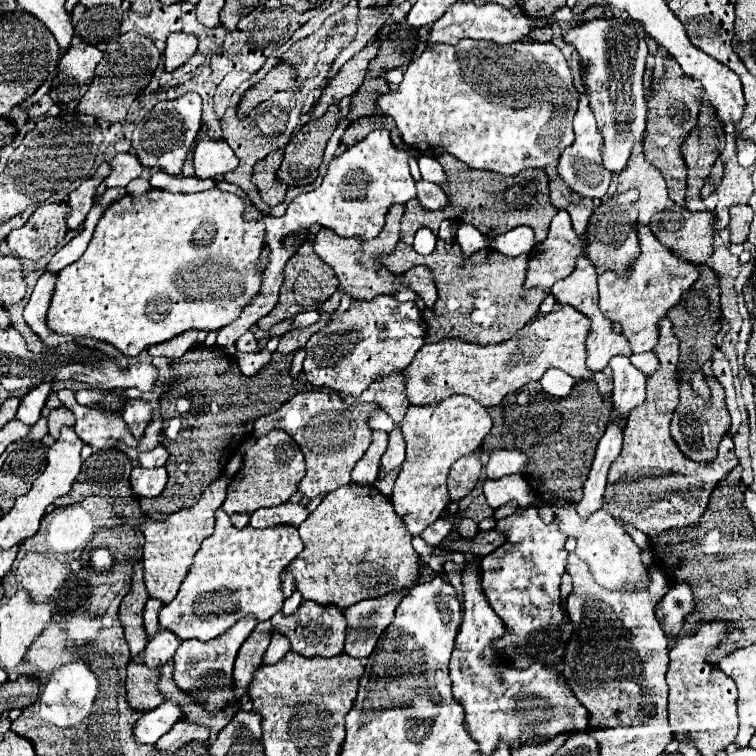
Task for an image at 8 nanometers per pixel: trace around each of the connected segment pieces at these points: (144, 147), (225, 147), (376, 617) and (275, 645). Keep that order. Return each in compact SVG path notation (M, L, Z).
M189 92L177 100L163 100L135 126L131 152L145 168L159 168L169 176L181 176L183 164L193 150L195 138L201 130L201 98Z
M201 140L195 148L195 176L221 178L239 166L239 158L225 140Z
M393 592L389 596L363 600L345 610L347 618L347 640L345 652L353 658L367 658L383 630L393 622L395 608L399 606L405 592Z
M273 636L271 638L271 644L269 644L269 648L267 648L267 652L265 652L265 658L263 658L263 664L275 664L279 658L283 658L287 652L291 650L291 646L289 646L289 640L285 638L285 636Z

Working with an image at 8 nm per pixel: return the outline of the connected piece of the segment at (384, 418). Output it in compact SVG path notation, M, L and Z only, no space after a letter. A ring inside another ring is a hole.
M373 412L371 418L369 418L369 428L371 428L371 430L385 430L385 432L391 432L393 420L391 420L385 412Z

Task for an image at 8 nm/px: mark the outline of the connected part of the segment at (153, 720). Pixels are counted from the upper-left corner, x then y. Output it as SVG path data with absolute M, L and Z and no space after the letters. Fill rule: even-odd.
M167 700L165 704L161 704L161 708L149 710L141 716L139 724L135 724L135 738L141 744L155 744L181 718L183 710L179 708L179 704L175 700Z

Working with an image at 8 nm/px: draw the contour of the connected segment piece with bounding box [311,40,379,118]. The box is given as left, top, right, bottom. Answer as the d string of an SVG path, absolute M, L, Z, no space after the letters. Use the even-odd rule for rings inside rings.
M379 40L369 42L361 52L357 52L349 62L343 64L343 68L329 80L327 88L323 90L321 98L315 104L315 112L311 118L323 116L331 104L339 104L345 96L351 96L357 92L357 88L363 84L367 74L367 64L377 56Z

